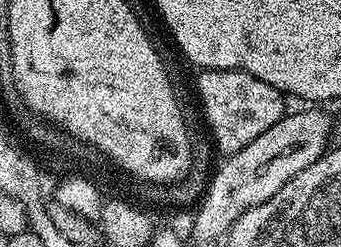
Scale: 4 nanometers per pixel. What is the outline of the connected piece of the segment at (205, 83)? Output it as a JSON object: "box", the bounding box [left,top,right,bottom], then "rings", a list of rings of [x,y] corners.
{"box":[199,70,288,155],"rings":[[[205,70],[199,74],[199,102],[203,105],[203,114],[207,117],[207,126],[219,145],[220,155],[235,154],[245,144],[253,144],[265,128],[273,128],[277,120],[288,113],[285,95],[282,90],[265,84],[265,80],[254,78],[244,70]]]}

